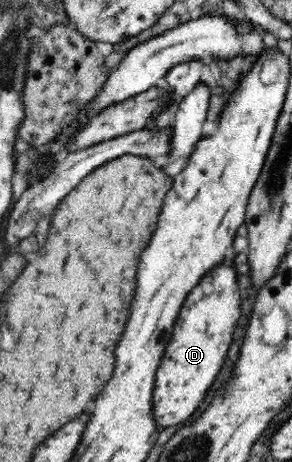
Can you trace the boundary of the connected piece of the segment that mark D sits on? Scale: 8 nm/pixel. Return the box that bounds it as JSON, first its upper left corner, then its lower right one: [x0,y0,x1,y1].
[153,259,241,432]

